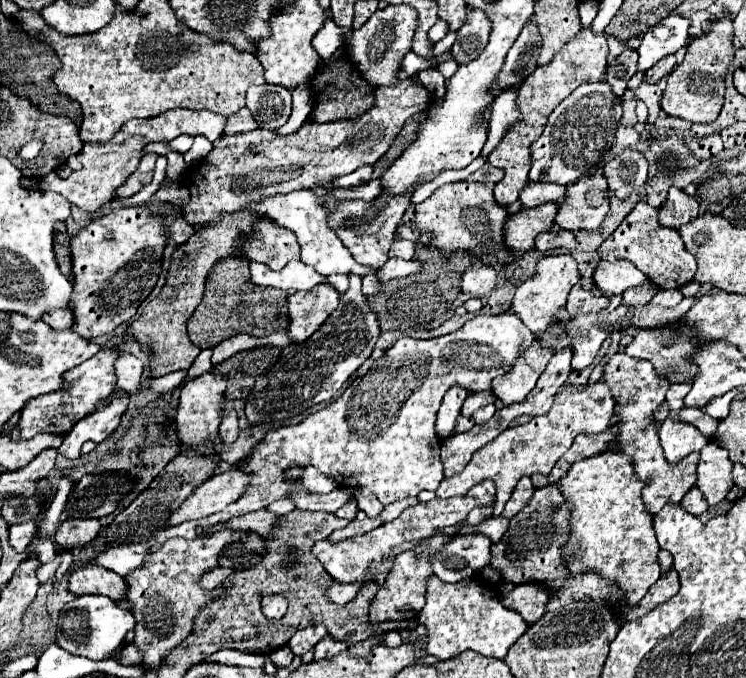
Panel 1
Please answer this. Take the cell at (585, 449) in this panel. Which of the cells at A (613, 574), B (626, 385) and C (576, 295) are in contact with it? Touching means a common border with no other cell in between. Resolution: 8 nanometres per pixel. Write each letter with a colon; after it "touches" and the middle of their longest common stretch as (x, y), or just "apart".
A: touches (578, 460)
B: touches (615, 436)
C: apart

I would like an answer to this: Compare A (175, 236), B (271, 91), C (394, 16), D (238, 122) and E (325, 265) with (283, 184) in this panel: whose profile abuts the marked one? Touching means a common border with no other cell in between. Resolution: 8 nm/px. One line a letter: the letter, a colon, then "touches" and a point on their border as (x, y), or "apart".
A: touches (187, 222)
B: touches (267, 128)
C: touches (389, 86)
D: touches (240, 132)
E: touches (279, 194)

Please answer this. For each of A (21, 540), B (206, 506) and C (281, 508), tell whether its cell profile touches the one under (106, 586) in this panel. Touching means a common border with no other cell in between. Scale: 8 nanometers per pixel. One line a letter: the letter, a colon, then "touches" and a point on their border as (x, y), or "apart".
A: apart
B: apart
C: apart

